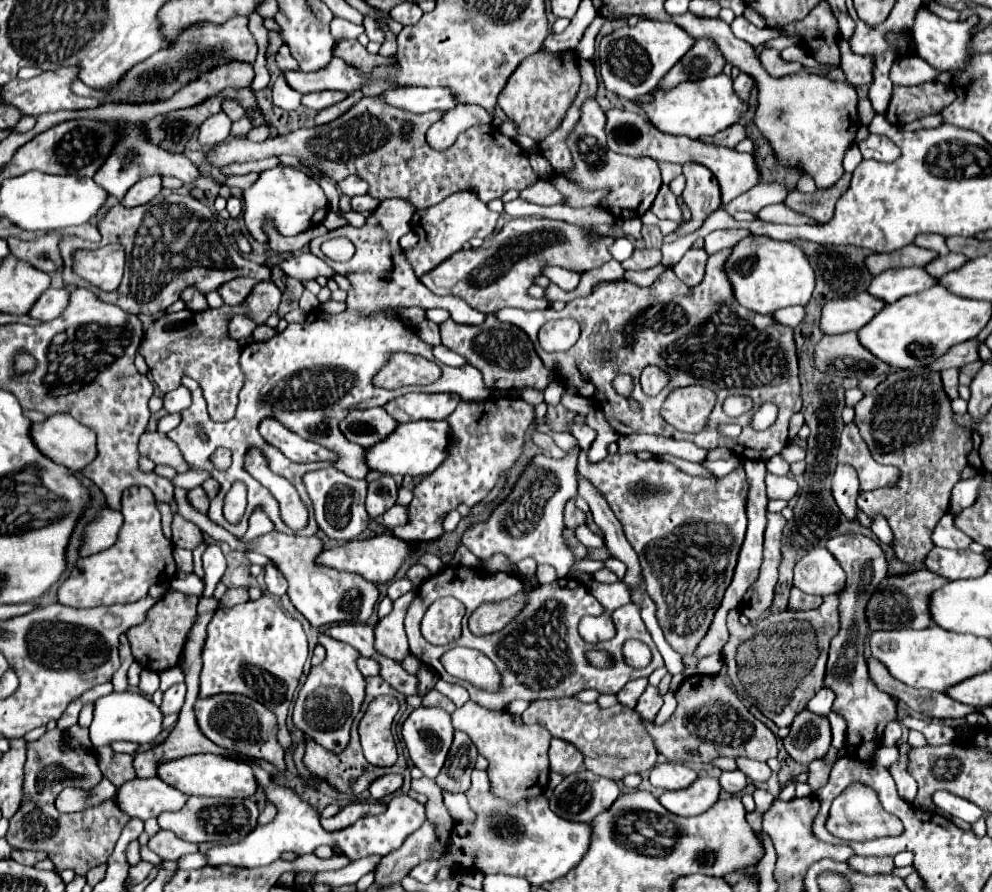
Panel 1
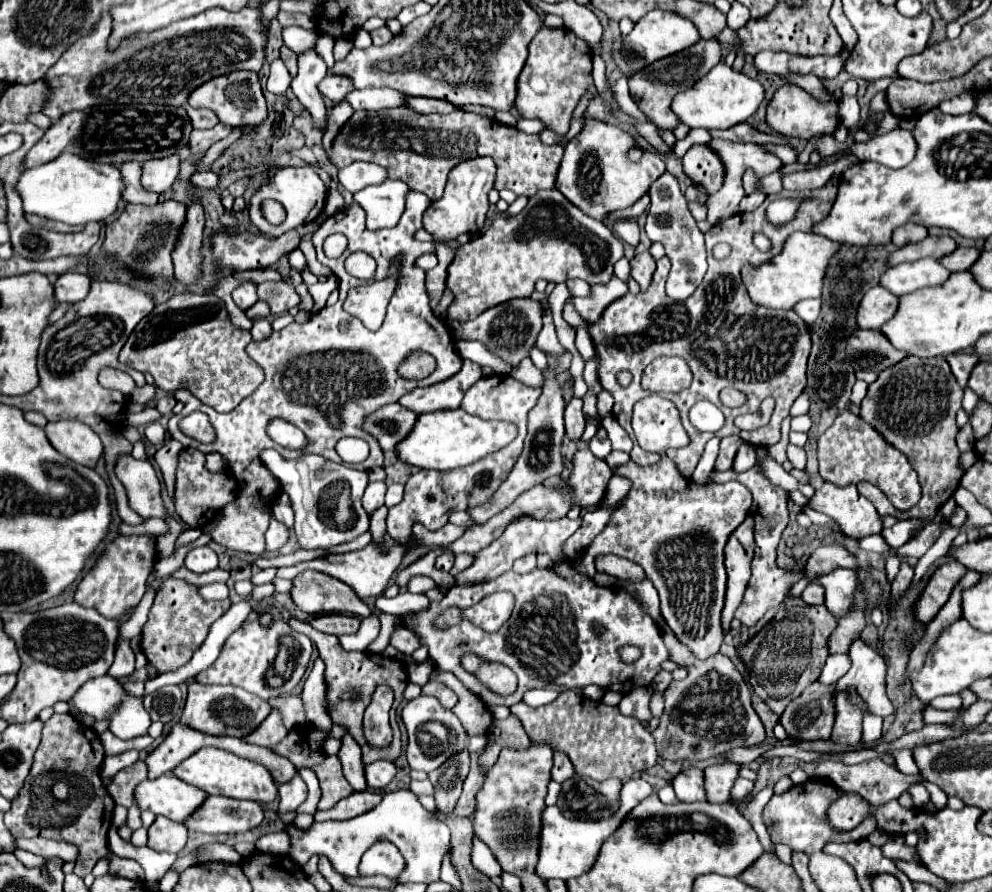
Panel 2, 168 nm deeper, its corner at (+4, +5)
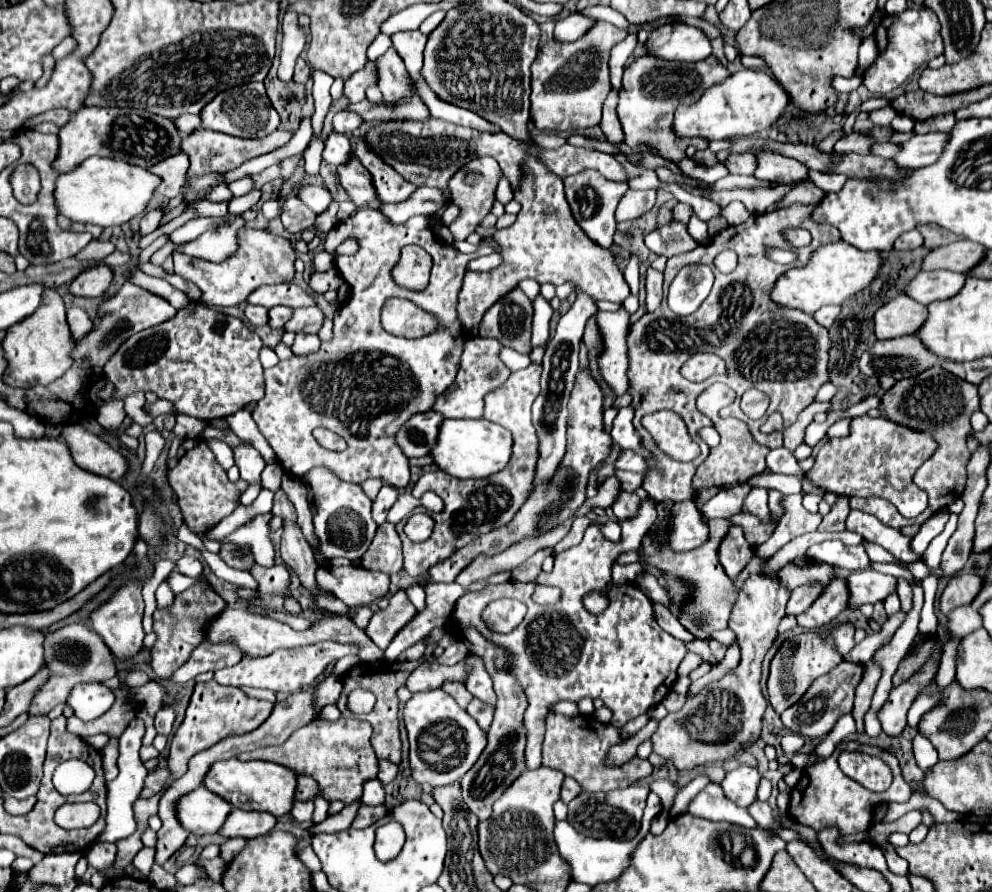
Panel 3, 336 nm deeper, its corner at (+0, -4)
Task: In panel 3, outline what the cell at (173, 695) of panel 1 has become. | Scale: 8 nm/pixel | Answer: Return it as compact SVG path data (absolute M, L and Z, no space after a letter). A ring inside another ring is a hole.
M165 705L157 717L155 717L155 729L159 735L169 735L171 733L171 727L173 727L173 721L175 721L175 713Z

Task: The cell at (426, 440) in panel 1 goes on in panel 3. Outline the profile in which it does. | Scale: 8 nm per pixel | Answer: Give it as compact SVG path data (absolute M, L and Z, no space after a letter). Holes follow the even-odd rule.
M445 419L445 425L441 425L437 449L433 449L433 459L441 471L453 477L483 479L505 469L511 459L511 447L511 431L497 423L491 423L487 419Z

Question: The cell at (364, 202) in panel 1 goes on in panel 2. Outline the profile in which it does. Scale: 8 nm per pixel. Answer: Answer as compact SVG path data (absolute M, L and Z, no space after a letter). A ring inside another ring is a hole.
M385 180L383 184L355 192L355 202L367 212L367 222L373 228L393 228L405 206L407 184L401 180Z

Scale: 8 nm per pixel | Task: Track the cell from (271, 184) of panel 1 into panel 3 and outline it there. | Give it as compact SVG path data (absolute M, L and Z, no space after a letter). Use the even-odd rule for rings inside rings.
M303 185L303 187L299 189L299 197L301 197L301 199L305 201L305 205L307 205L309 209L313 209L317 215L323 213L323 211L331 205L331 201L333 201L329 189L327 189L327 187L317 187L317 185Z

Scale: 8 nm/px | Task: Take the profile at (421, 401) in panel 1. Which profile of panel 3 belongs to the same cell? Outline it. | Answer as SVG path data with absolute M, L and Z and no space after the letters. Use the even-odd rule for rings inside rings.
M471 337L465 343L463 355L461 355L461 367L457 373L455 383L437 399L437 405L433 405L435 411L443 413L445 417L465 417L465 419L481 419L483 407L485 407L485 395L501 387L509 375L511 369L505 367L505 363L499 359L499 351L503 345L497 339L483 339L483 337Z

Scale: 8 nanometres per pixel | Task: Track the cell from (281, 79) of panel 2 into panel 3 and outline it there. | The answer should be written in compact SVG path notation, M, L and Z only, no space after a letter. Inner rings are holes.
M285 13L281 27L283 27L283 43L281 43L281 57L279 57L279 61L281 61L279 77L281 77L281 81L291 81L295 61L307 45L307 35L299 27L295 13Z

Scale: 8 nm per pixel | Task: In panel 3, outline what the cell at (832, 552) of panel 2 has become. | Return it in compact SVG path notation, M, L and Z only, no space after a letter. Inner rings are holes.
M812 583L809 585L809 589L795 589L795 591L791 593L791 599L789 599L789 603L787 603L785 613L787 613L787 615L793 615L793 617L801 615L803 611L807 611L821 593L822 587L820 583Z

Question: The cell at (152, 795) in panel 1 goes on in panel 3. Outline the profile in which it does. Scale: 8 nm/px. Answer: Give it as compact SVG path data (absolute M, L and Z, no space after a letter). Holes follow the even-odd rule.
M207 787L183 795L177 803L177 817L181 825L195 835L219 833L231 811L233 805L217 793L211 793Z

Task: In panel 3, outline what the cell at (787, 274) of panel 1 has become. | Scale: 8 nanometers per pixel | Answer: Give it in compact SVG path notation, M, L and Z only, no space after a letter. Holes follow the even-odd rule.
M845 241L823 245L817 249L817 253L811 257L811 261L805 267L789 269L785 275L779 277L777 285L773 287L773 301L785 307L801 309L809 315L813 315L823 305L841 305L847 299L851 299L855 293L867 289L873 279L877 277L877 271L881 267L881 253L879 251L861 251Z

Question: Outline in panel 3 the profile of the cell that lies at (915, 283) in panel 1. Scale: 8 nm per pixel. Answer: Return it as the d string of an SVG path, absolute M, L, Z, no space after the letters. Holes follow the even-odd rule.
M945 269L929 271L929 273L921 271L909 283L909 289L905 289L905 293L923 305L929 305L933 301L943 301L943 299L957 295L961 291L965 279L967 277L963 273L945 271Z

